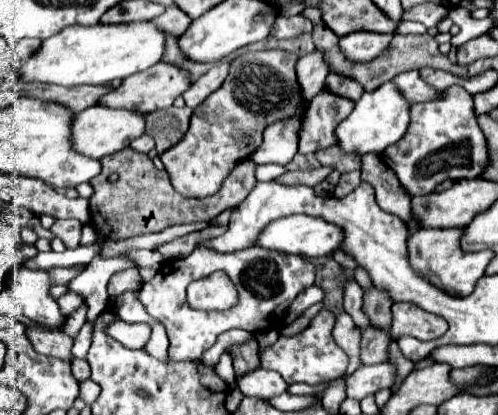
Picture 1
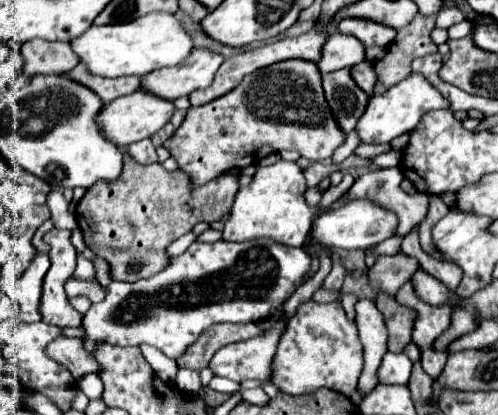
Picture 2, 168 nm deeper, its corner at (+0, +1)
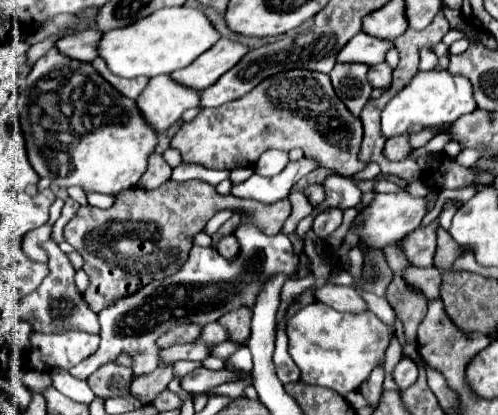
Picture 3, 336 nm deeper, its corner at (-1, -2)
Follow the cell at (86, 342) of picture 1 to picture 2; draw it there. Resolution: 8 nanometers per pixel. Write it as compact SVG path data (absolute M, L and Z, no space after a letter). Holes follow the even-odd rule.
M269 237L229 243L195 241L171 265L135 283L111 281L105 299L83 315L89 337L105 337L105 343L139 347L143 343L177 359L213 323L255 323L301 285L311 267L311 257L299 247L281 245Z

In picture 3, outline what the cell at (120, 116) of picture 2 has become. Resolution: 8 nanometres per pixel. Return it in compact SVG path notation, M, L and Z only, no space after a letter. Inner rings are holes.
M154 76L136 98L138 110L154 132L168 130L188 108L200 106L200 94L176 84L170 76Z

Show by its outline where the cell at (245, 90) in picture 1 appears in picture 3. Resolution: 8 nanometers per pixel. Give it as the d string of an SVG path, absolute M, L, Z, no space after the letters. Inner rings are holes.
M290 70L274 74L266 80L262 80L254 90L250 90L246 96L232 100L228 104L222 104L218 108L202 108L200 114L192 122L184 122L182 128L172 138L172 148L180 150L182 160L186 164L200 164L204 168L216 168L216 170L232 170L236 166L254 166L258 156L266 150L292 150L302 148L306 158L316 160L320 166L326 166L342 176L352 176L358 170L364 168L364 164L358 160L358 150L362 142L362 122L360 118L352 116L342 100L334 96L334 88L330 84L330 78L320 72L310 70Z

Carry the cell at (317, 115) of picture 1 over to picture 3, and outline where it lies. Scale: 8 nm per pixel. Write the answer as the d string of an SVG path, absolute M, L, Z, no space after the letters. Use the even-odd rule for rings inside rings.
M336 64L330 72L336 96L346 104L346 108L354 116L360 116L372 92L366 80L366 72L368 72L366 64Z

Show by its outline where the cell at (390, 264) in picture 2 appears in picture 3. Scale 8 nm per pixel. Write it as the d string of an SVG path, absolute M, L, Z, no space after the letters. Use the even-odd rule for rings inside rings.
M434 220L426 228L416 228L414 232L410 232L400 240L400 248L406 260L410 262L410 266L416 268L432 266L432 258L436 250L436 228L438 228L438 220Z

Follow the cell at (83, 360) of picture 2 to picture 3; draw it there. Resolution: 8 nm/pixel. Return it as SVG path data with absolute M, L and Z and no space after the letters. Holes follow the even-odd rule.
M108 362L108 364L102 364L92 376L88 376L88 384L92 392L100 398L128 396L132 378L134 374L130 368L122 368L122 364Z

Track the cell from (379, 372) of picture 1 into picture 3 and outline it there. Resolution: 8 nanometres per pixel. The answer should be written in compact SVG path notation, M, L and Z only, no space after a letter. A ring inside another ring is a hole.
M404 356L404 358L396 364L392 376L394 376L394 382L396 382L398 390L404 390L404 388L408 388L410 384L416 382L416 378L418 378L418 368L416 368L416 364L414 364L410 358Z

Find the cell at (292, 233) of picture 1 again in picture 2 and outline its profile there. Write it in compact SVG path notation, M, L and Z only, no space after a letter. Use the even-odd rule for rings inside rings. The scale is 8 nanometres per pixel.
M355 199L345 203L343 207L325 213L319 217L311 229L311 237L319 241L323 247L339 247L339 249L369 249L389 237L395 235L397 215L391 209L377 205L375 201Z

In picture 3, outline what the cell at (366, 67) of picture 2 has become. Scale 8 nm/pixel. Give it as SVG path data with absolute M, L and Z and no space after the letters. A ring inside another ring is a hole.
M386 62L374 64L368 70L368 80L370 80L372 88L386 88L392 82L392 68Z

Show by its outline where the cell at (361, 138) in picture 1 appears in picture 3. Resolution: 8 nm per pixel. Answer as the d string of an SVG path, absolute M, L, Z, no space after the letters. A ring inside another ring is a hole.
M446 70L418 72L414 80L402 92L398 92L382 110L382 136L394 138L404 134L410 126L434 126L442 122L454 122L460 116L472 112L476 102L472 98L472 84L464 76L450 76Z

